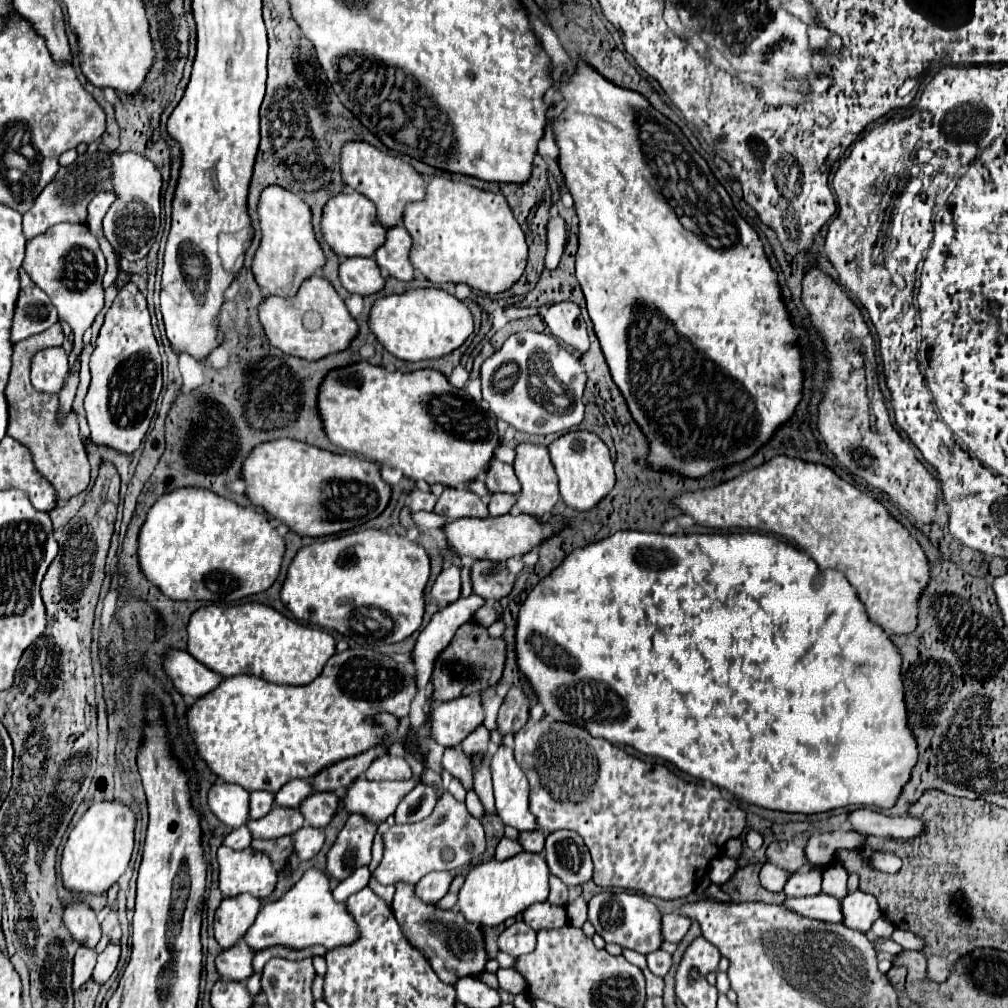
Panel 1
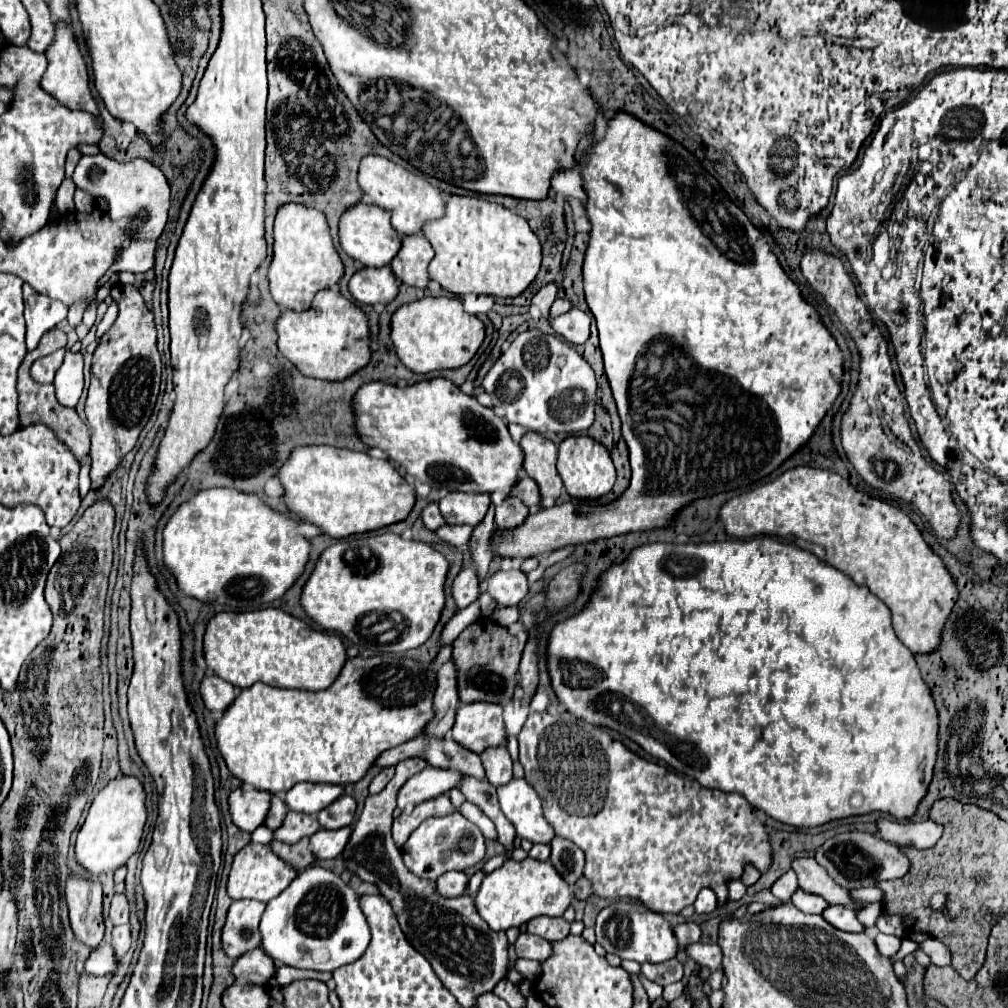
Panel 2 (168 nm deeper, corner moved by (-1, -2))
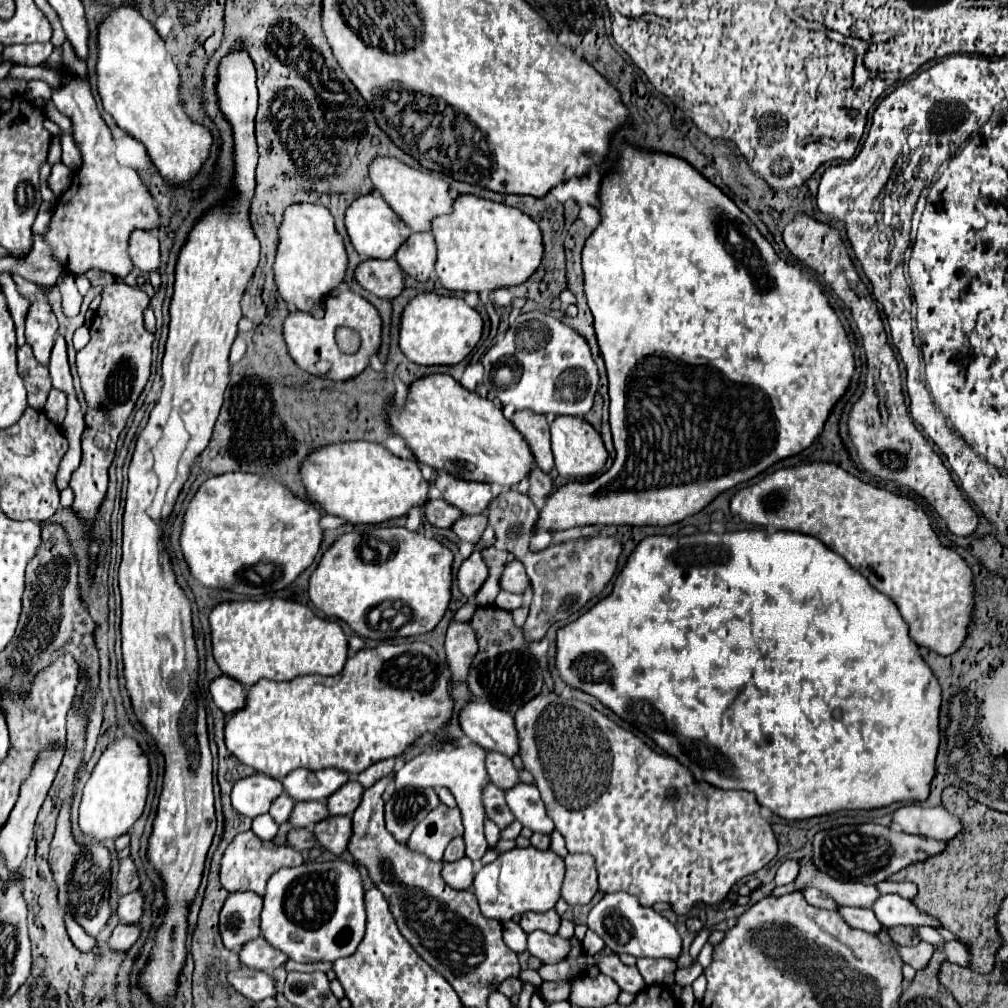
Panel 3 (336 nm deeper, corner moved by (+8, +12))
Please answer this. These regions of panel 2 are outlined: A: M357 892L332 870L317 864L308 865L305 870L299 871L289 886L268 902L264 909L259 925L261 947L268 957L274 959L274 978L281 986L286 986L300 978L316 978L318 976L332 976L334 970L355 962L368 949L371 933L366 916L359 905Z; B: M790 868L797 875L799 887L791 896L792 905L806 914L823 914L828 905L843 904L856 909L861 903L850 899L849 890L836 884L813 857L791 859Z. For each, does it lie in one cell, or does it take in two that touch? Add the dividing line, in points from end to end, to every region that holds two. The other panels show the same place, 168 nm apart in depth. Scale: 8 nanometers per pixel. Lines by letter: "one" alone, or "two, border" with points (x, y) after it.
A: two, border (276, 964), (281, 962), (293, 967), (329, 972)
B: two, border (798, 887), (818, 893), (829, 904)

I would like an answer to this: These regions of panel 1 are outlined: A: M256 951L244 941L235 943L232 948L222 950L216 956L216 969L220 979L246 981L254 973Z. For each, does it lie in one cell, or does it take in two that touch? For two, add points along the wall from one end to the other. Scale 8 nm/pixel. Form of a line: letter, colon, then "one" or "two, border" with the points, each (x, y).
A: one

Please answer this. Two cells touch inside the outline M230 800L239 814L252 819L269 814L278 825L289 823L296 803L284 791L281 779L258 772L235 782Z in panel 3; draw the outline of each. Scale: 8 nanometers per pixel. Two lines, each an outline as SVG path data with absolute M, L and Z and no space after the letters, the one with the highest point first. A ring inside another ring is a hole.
M255 773L235 782L230 800L236 812L255 819L268 814L275 799L279 799L284 791L281 779Z
M283 791L282 796L279 799L274 800L274 804L271 805L270 812L268 814L273 817L275 823L280 825L285 822L289 823L289 819L292 811L294 811L296 800L293 800L287 792Z

